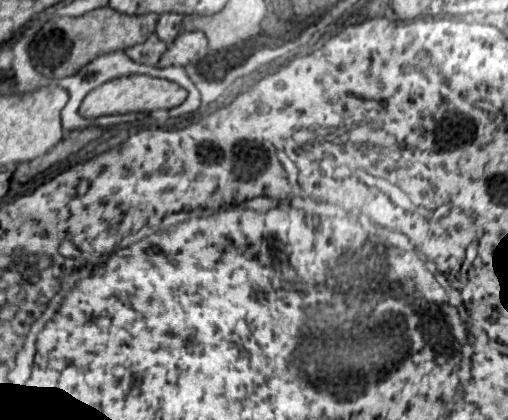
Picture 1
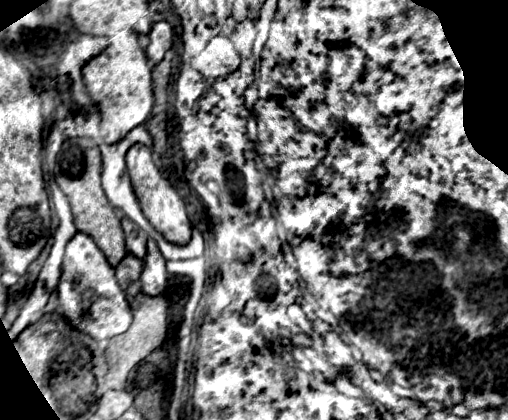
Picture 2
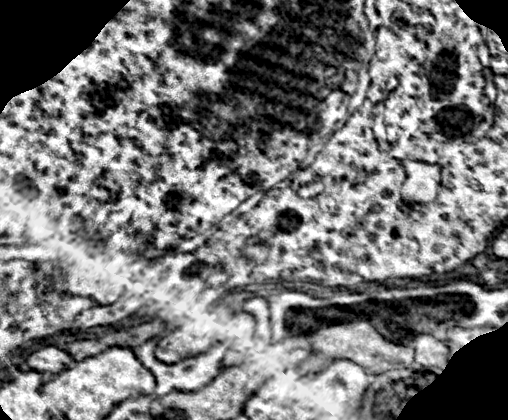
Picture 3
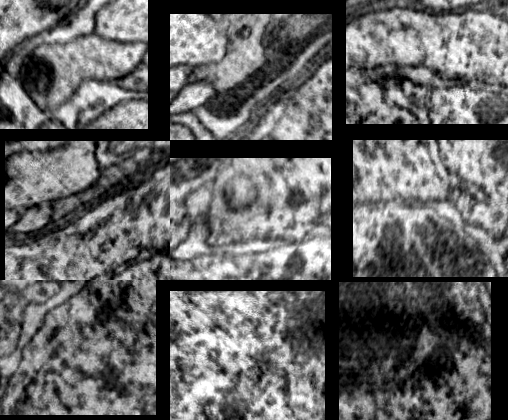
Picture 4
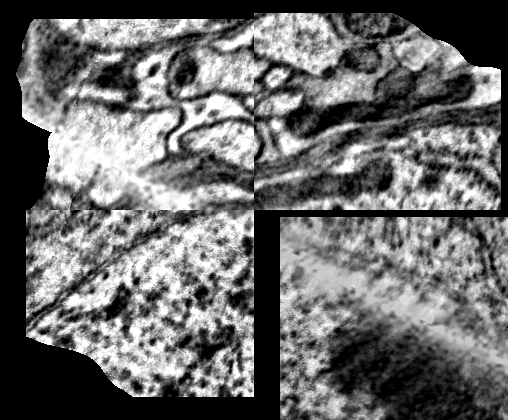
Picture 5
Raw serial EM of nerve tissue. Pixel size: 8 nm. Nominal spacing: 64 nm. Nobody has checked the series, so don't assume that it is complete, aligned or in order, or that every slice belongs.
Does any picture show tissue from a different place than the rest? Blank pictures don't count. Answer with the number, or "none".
none

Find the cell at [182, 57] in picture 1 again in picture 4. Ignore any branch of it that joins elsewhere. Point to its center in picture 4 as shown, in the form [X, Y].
[196, 94]

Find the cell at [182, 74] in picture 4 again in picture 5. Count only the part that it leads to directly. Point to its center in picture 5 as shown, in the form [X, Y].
[274, 78]

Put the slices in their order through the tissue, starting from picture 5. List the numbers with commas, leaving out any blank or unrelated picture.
5, 4, 3, 2, 1

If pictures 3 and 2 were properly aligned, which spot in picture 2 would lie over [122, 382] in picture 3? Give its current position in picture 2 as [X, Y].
[118, 111]

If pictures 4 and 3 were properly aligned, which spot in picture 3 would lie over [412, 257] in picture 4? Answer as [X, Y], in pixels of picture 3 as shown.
[314, 89]

